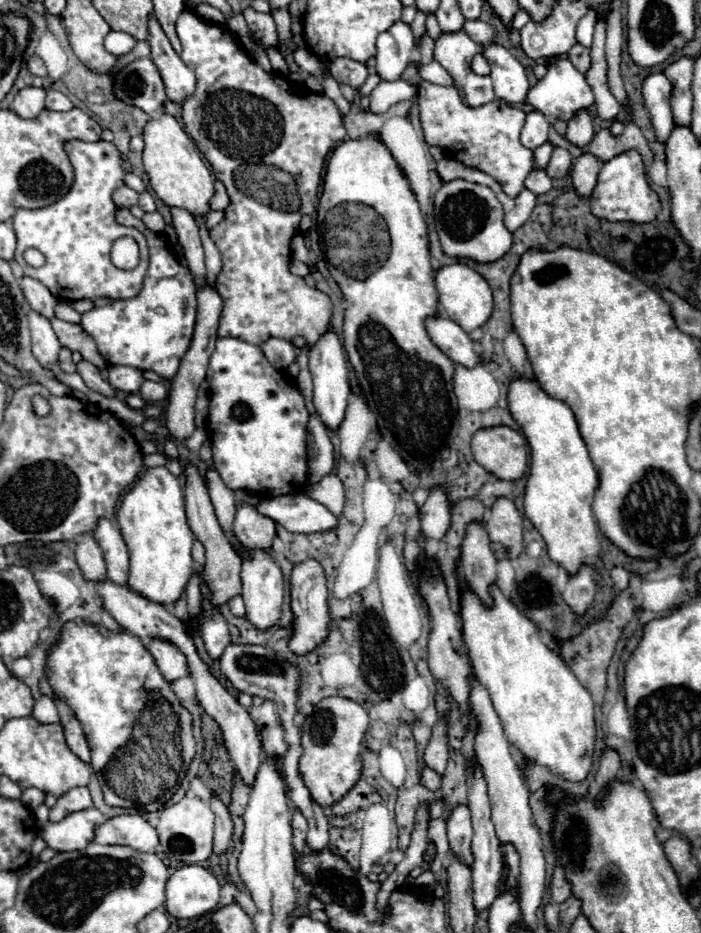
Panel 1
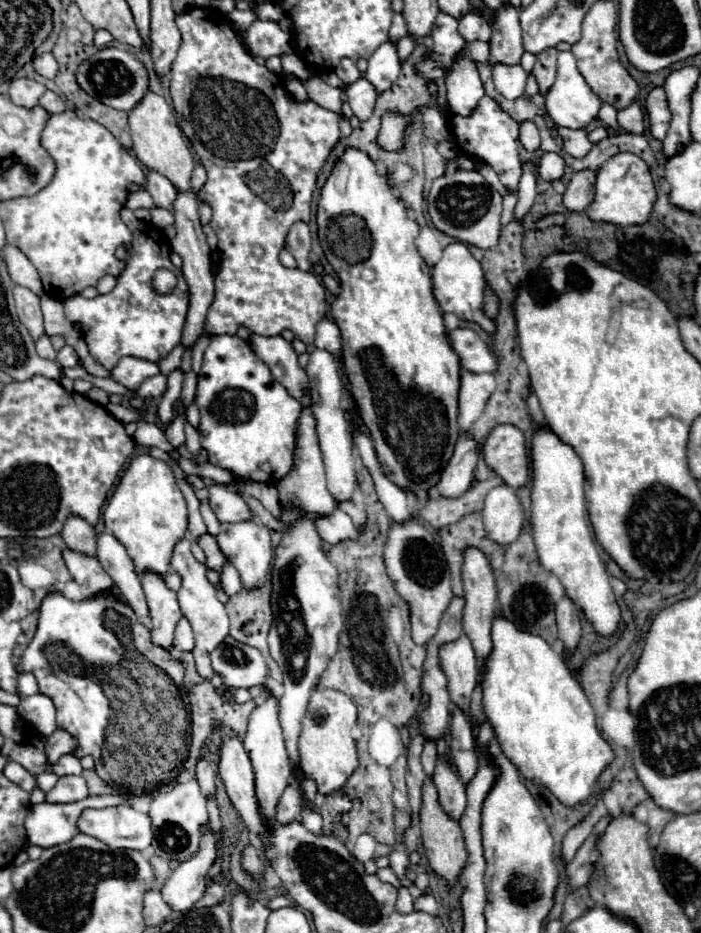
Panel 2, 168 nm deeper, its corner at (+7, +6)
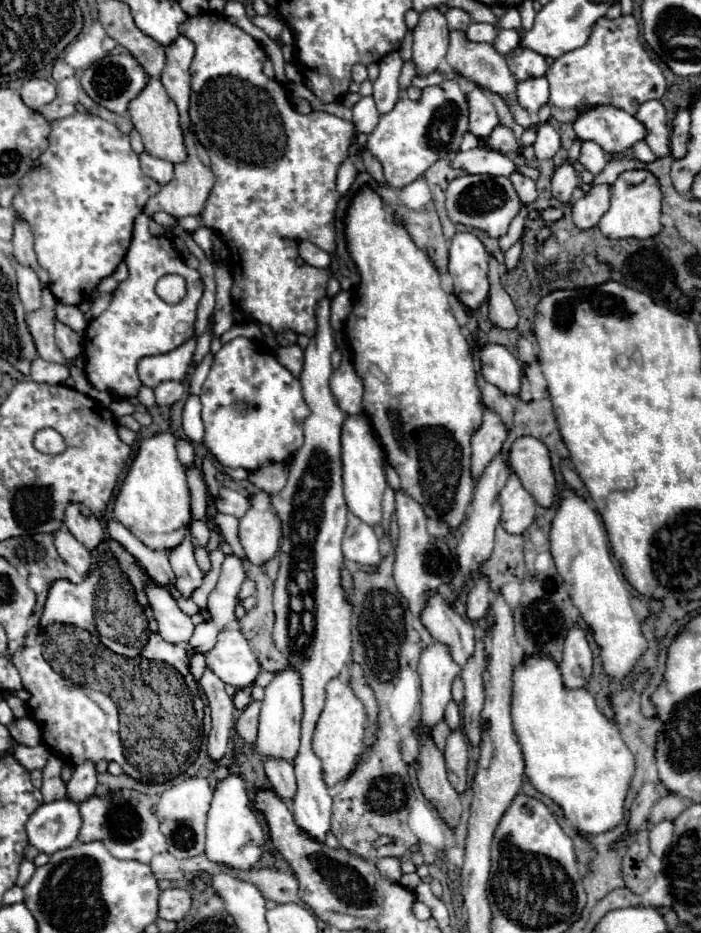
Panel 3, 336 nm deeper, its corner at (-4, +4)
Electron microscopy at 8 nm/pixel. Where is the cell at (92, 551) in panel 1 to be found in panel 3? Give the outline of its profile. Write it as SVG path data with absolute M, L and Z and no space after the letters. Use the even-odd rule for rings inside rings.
M70 504L66 508L64 524L70 530L70 534L88 550L94 550L104 540L102 522L96 516L92 516L92 512L84 504Z

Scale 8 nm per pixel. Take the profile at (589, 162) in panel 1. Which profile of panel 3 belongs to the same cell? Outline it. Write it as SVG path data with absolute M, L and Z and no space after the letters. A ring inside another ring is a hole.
M594 184L586 196L572 204L572 220L578 228L592 228L610 206L610 186Z

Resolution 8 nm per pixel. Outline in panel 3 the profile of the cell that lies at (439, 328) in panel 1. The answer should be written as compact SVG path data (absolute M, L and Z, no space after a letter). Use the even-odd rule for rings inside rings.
M500 344L480 346L482 376L498 386L502 392L518 394L520 390L520 370L522 362Z

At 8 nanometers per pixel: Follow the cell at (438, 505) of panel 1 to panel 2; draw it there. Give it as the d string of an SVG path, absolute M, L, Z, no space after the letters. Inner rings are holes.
M461 434L451 460L441 474L441 482L437 484L439 494L447 498L457 498L463 492L467 492L469 486L473 484L477 460L479 460L477 442L469 434Z

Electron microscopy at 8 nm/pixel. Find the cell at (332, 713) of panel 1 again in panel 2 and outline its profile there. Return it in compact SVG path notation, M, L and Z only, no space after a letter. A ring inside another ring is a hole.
M317 688L313 692L307 716L303 718L299 756L301 756L301 768L317 782L317 790L321 794L331 794L343 788L347 778L359 766L355 740L351 738L351 728L355 722L357 722L357 708L343 692L329 688Z

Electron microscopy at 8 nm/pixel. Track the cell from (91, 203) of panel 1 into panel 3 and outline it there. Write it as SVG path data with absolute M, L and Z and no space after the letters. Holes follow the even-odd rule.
M76 112L68 118L54 120L48 142L48 150L40 156L38 168L20 180L12 208L16 216L32 228L34 250L40 266L50 274L48 288L54 298L62 304L80 304L88 300L98 282L112 276L116 266L124 260L132 240L134 218L142 212L146 200L160 190L160 184L142 172L140 158L130 148L130 136L98 116Z

